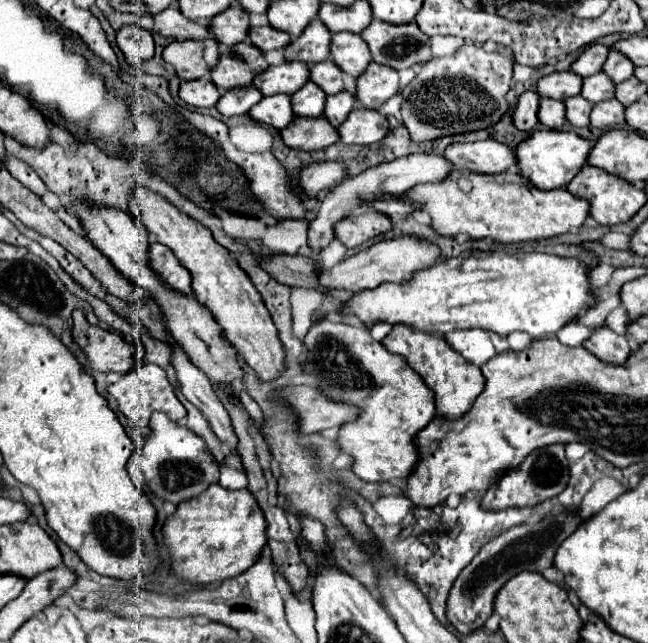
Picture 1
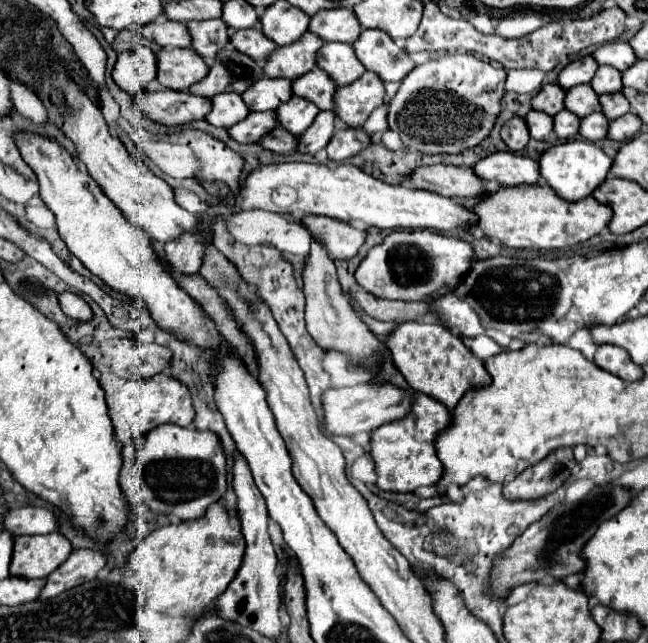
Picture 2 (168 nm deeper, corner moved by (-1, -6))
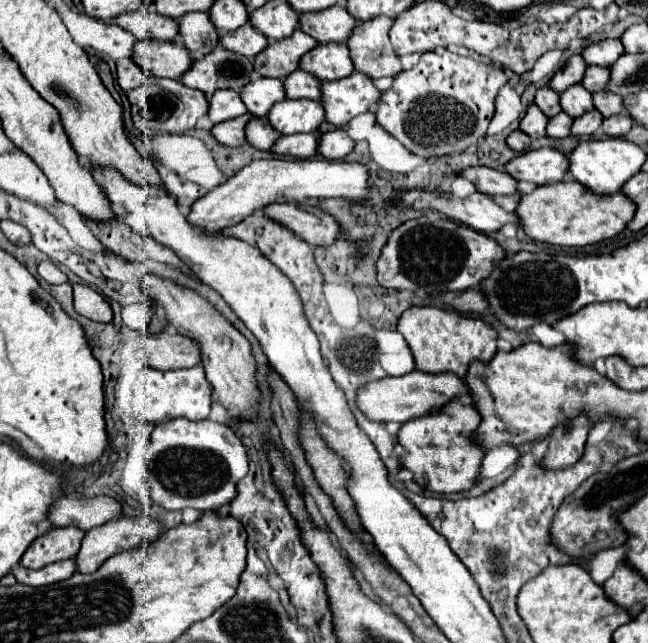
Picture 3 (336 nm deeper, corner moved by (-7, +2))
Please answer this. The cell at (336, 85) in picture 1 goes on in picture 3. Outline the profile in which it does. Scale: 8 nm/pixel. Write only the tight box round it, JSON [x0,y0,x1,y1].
[284,70,320,100]

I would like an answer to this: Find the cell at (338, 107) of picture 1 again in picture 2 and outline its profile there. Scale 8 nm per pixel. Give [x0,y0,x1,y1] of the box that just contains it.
[298,110,336,154]

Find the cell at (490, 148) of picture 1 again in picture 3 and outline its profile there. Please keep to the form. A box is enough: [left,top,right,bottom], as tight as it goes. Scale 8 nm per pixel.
[506,148,568,186]

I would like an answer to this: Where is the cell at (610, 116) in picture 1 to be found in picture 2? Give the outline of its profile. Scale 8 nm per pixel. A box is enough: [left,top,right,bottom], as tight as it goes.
[580,112,608,142]

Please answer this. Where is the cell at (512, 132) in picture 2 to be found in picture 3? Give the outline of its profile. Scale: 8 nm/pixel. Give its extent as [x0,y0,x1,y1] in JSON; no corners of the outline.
[506,130,530,152]

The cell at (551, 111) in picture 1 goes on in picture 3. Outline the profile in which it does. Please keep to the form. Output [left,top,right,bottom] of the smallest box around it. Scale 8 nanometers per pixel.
[520,104,548,138]

